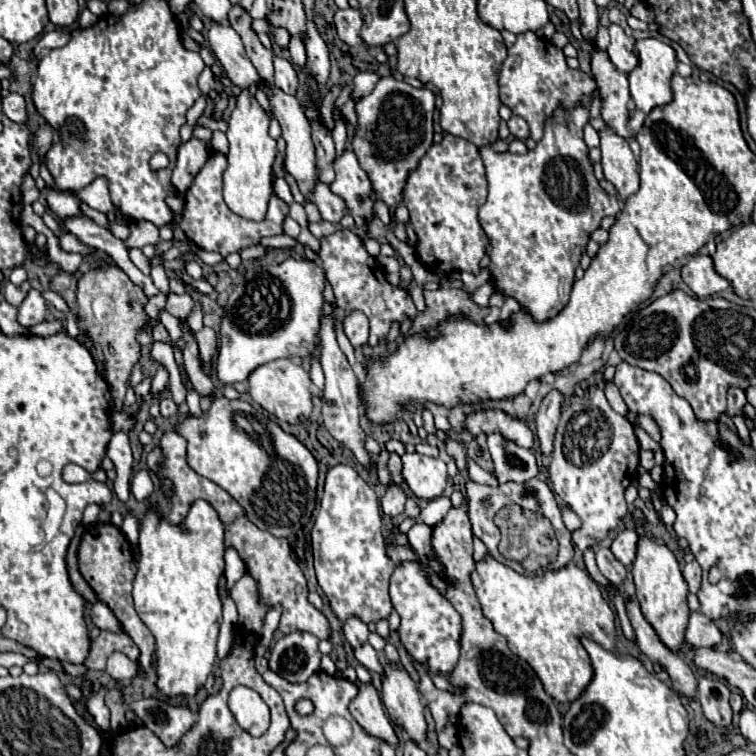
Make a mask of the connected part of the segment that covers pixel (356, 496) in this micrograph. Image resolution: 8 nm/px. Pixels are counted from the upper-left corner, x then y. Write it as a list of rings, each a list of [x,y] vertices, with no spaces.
[[[340,463],[328,471],[320,511],[310,535],[318,585],[340,623],[350,617],[356,617],[366,625],[388,619],[392,611],[388,579],[396,565],[386,553],[378,497],[350,465]]]

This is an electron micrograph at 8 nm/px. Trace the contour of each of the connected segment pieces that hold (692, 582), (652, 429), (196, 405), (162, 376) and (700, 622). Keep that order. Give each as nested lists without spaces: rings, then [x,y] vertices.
[[[690,561],[684,565],[682,569],[682,575],[688,583],[688,591],[690,593],[696,593],[700,589],[700,581],[702,581],[702,573],[700,573],[700,565],[696,561]]]
[[[636,415],[636,425],[644,429],[654,441],[660,441],[660,427],[656,427],[656,421],[648,415]]]
[[[194,389],[189,391],[186,395],[186,403],[189,407],[189,412],[191,415],[196,415],[198,417],[202,414],[200,396]]]
[[[160,365],[152,379],[152,391],[162,391],[166,385],[168,385],[168,371],[164,365]]]
[[[694,611],[690,613],[684,639],[688,645],[694,645],[694,647],[716,647],[722,641],[722,633],[712,619]]]

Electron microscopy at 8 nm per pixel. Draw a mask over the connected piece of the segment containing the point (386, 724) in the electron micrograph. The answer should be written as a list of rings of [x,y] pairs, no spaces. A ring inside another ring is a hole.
[[[358,683],[360,691],[356,699],[350,703],[352,717],[374,737],[388,741],[390,745],[398,743],[398,737],[394,733],[392,721],[388,719],[384,711],[384,703],[380,701],[380,695],[372,683]]]

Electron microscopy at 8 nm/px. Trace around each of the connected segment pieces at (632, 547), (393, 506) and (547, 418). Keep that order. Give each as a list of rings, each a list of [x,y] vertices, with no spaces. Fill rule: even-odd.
[[[622,531],[616,535],[616,539],[610,545],[612,555],[622,563],[622,565],[632,565],[636,557],[636,543],[638,543],[638,533],[634,531]]]
[[[390,485],[386,495],[382,497],[382,511],[390,517],[396,517],[404,511],[404,503],[406,503],[406,493],[400,485]]]
[[[550,391],[536,413],[536,437],[540,441],[540,451],[544,455],[552,455],[552,441],[556,433],[556,425],[560,421],[560,405],[562,405],[562,395],[558,391]]]

